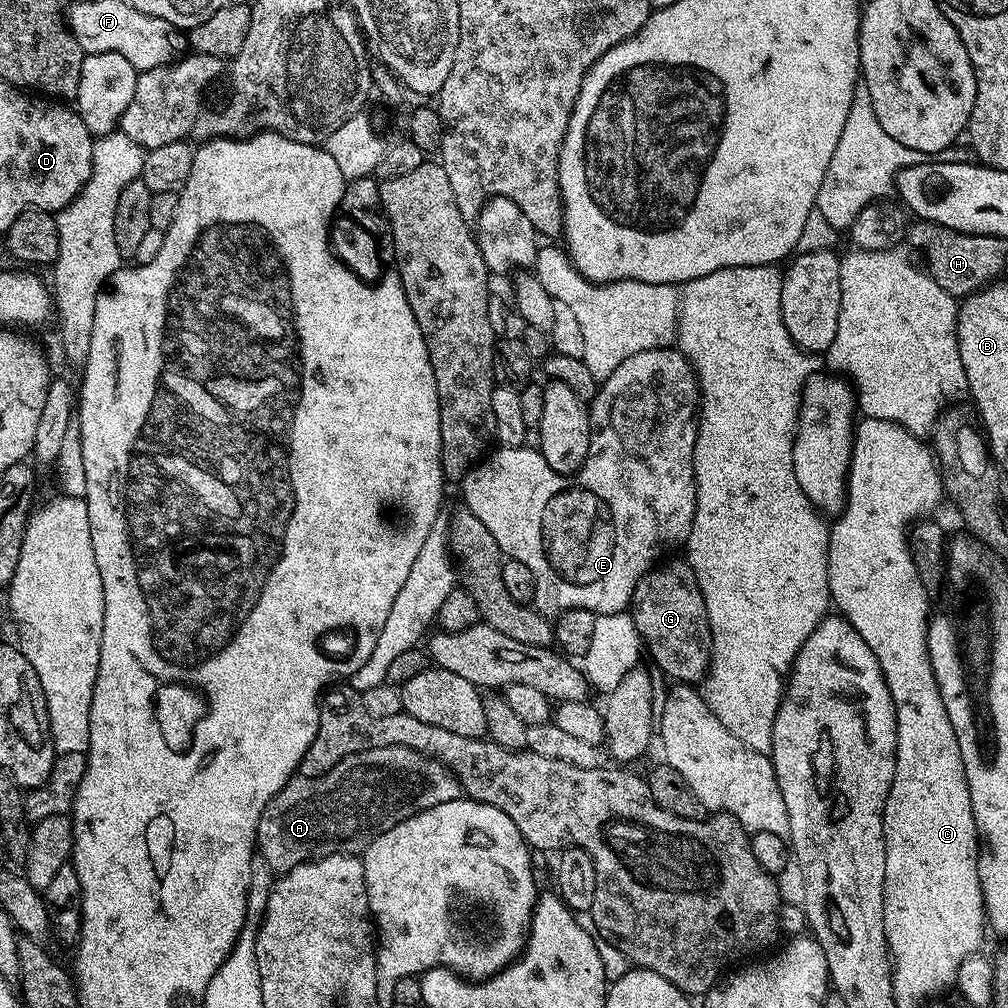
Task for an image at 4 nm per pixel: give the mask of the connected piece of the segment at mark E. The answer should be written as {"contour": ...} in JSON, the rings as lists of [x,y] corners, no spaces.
{"contour":[[[679,347],[642,350],[642,354],[634,354],[634,358],[626,358],[626,362],[622,362],[622,366],[618,366],[618,370],[614,370],[614,374],[610,374],[597,387],[596,396],[590,401],[590,415],[592,417],[590,450],[584,465],[573,475],[563,476],[550,470],[546,458],[535,447],[497,447],[496,453],[493,451],[485,455],[462,481],[465,500],[463,503],[466,508],[477,515],[483,525],[490,530],[503,555],[509,561],[517,560],[532,575],[530,604],[541,614],[559,614],[571,608],[585,608],[596,613],[597,616],[614,615],[625,611],[632,603],[632,595],[638,582],[648,573],[649,568],[661,559],[660,551],[663,548],[672,548],[675,544],[683,545],[688,539],[694,522],[696,475],[692,455],[696,445],[696,425],[700,415],[700,383],[696,380],[696,371],[690,366],[688,359],[680,353]]]}

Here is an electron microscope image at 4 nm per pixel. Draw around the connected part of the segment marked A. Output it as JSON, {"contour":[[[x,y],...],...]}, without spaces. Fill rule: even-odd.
{"contour":[[[388,745],[348,756],[321,776],[295,775],[274,794],[274,798],[262,810],[256,827],[256,846],[259,859],[268,863],[273,874],[294,870],[307,860],[317,860],[329,850],[347,850],[352,854],[363,853],[368,841],[378,834],[406,822],[415,812],[430,810],[442,802],[459,800],[462,787],[457,775],[447,765],[431,755],[402,745]]]}

